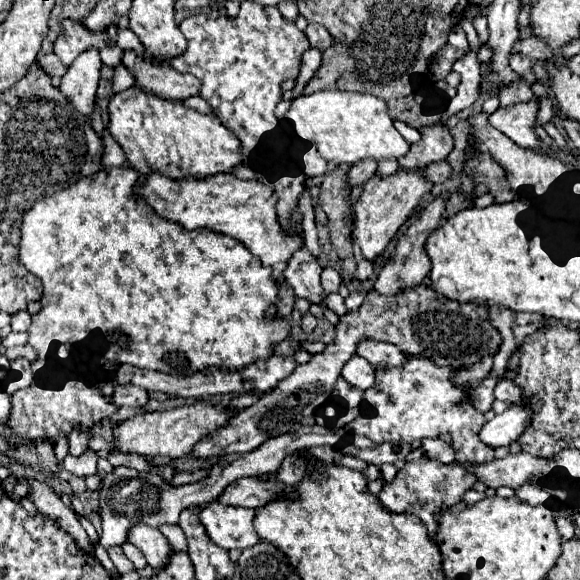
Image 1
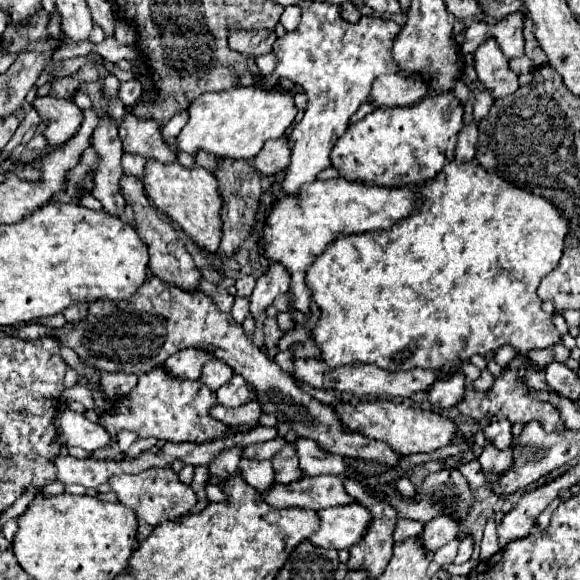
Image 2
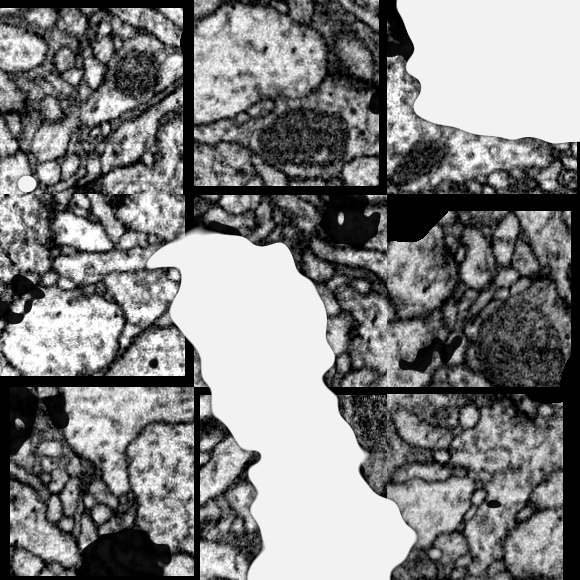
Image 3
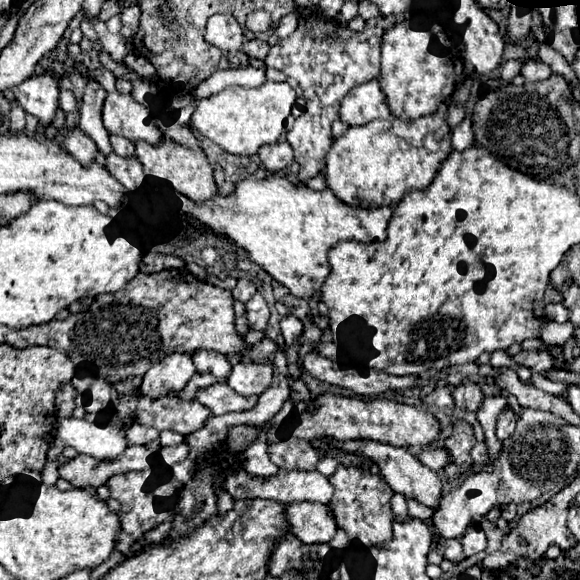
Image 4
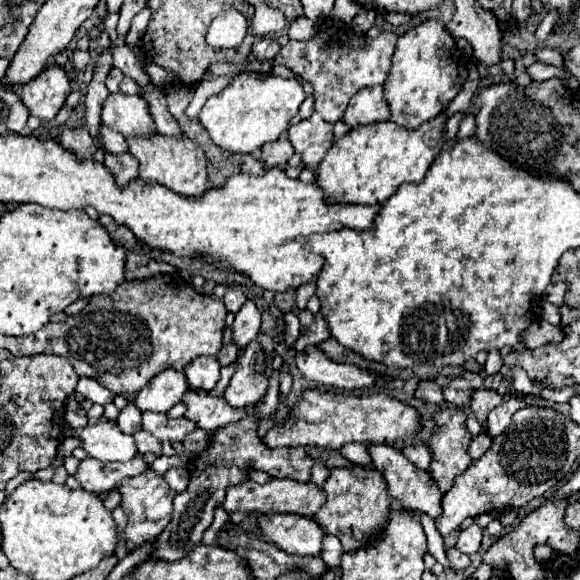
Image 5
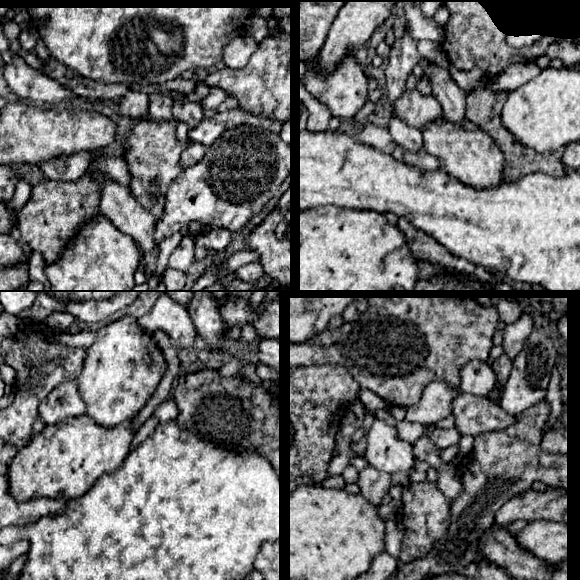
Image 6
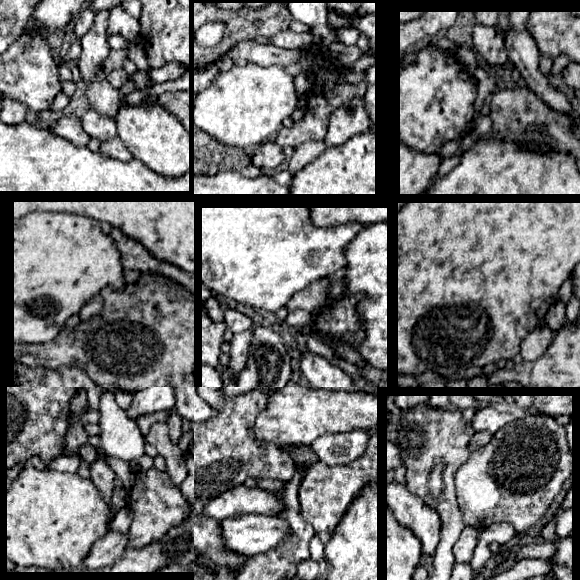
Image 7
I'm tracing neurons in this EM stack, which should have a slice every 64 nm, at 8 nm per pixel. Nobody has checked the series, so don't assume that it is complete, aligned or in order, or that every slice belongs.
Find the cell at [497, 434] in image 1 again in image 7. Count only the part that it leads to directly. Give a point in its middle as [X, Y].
[121, 439]

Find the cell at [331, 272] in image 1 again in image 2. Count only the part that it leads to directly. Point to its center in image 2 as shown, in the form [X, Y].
[246, 287]

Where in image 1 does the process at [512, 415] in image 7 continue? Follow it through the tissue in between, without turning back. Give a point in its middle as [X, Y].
[77, 441]

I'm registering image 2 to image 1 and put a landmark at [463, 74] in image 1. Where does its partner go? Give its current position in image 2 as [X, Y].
[116, 74]

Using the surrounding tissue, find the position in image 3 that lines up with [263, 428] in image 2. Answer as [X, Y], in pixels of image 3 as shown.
[262, 236]

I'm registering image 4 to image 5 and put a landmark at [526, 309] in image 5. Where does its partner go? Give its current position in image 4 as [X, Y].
[529, 307]

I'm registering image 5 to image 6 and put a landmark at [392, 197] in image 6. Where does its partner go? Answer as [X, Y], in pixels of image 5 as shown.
[92, 195]

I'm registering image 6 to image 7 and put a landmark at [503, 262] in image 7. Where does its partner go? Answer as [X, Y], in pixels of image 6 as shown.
[192, 543]

